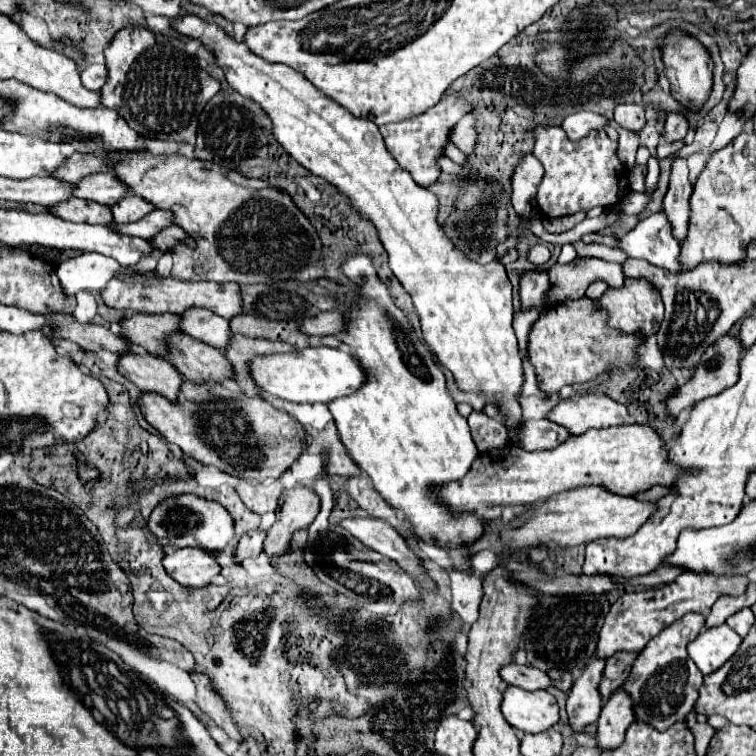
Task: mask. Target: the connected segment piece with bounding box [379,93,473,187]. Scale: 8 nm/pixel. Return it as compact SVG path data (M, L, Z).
M453 93L453 95L445 95L429 111L425 111L425 113L421 113L417 117L405 119L405 121L383 125L383 127L379 127L379 131L383 135L387 151L393 155L393 159L399 163L399 167L405 169L407 173L411 173L413 181L419 187L429 187L429 185L439 181L441 169L437 165L437 159L443 155L443 149L445 149L445 143L449 141L451 129L455 127L455 123L463 115L471 113L471 109L473 109L473 105L467 99L463 99L461 95Z

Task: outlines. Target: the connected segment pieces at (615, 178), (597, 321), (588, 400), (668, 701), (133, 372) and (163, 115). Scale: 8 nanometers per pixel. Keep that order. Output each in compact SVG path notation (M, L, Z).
M537 127L533 155L543 163L545 175L537 187L537 207L547 219L575 215L593 207L611 209L629 191L627 169L617 157L617 141L611 141L605 131L591 131L585 139L571 141L561 127Z
M589 297L577 301L565 301L549 307L541 313L529 331L529 361L535 367L539 389L545 393L559 393L563 385L589 381L601 373L607 373L611 365L635 365L635 351L643 343L635 335L621 335L609 329L605 311L591 307Z
M577 395L575 399L559 401L547 419L565 427L571 435L581 435L587 429L605 429L629 421L627 407L605 395Z
M687 613L669 627L665 627L657 637L653 637L639 657L633 663L631 675L625 681L623 689L633 697L635 717L653 725L659 731L665 731L677 721L685 721L685 717L693 711L693 705L699 697L699 687L703 683L703 675L697 665L687 655L689 637L695 637L705 625L705 615Z
M125 351L119 355L117 371L135 383L141 391L153 391L169 397L175 401L177 391L181 387L181 377L173 371L173 365L167 363L163 357L151 353L133 353Z
M125 27L121 29L111 45L105 49L105 67L107 67L107 83L101 87L101 103L109 109L115 109L131 129L147 139L159 141L175 141L193 145L197 133L197 119L205 107L205 103L219 91L219 81L209 77L203 69L199 69L195 57L185 53L181 47L171 45L169 39L147 31L145 27Z

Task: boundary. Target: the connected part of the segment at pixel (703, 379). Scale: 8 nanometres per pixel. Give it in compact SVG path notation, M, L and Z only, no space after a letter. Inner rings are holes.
M721 337L717 339L713 345L709 345L709 349L703 353L701 361L697 363L691 379L679 387L669 399L667 399L667 411L671 417L679 417L679 413L687 407L693 407L695 403L707 399L707 397L713 397L717 393L721 393L723 389L731 387L737 383L737 377L739 377L739 359L741 359L741 353L743 353L743 347L741 343L737 343L735 337Z

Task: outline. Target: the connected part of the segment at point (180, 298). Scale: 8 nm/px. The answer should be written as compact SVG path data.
M173 277L155 279L151 283L125 283L121 279L113 279L113 283L107 283L107 287L101 291L101 299L107 307L133 311L133 313L175 313L179 315L185 311L185 307L205 307L213 311L219 317L231 319L241 311L241 299L239 299L239 285L235 283L213 283L213 281L179 281Z

